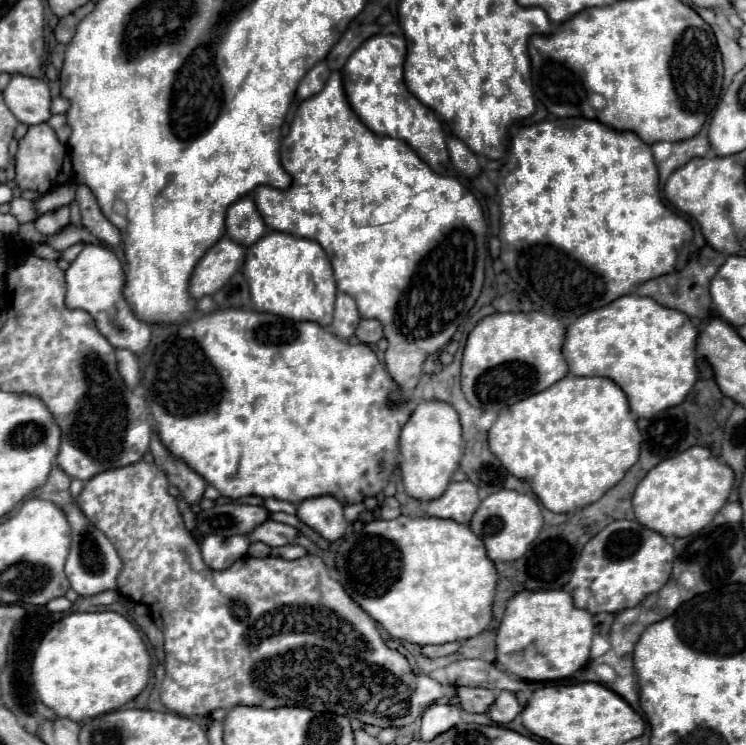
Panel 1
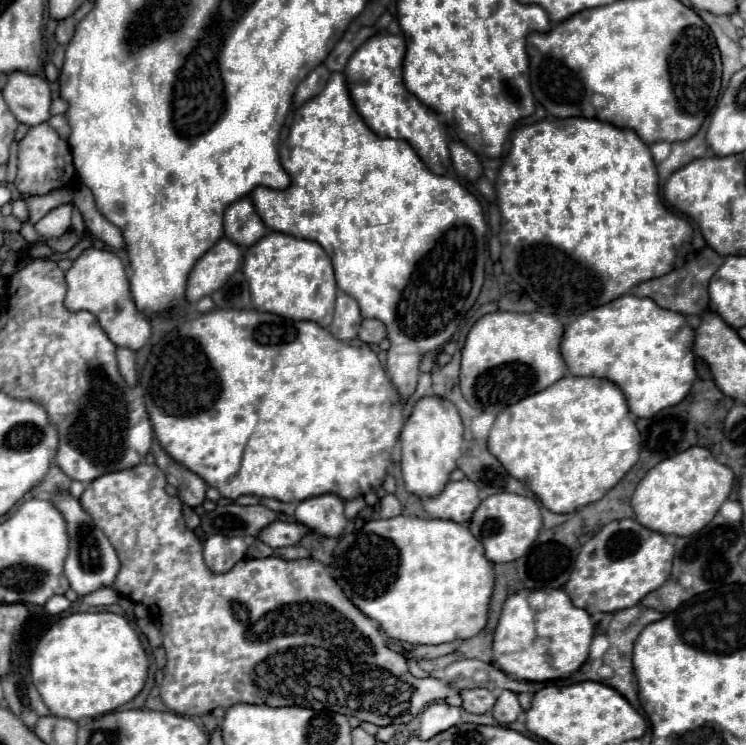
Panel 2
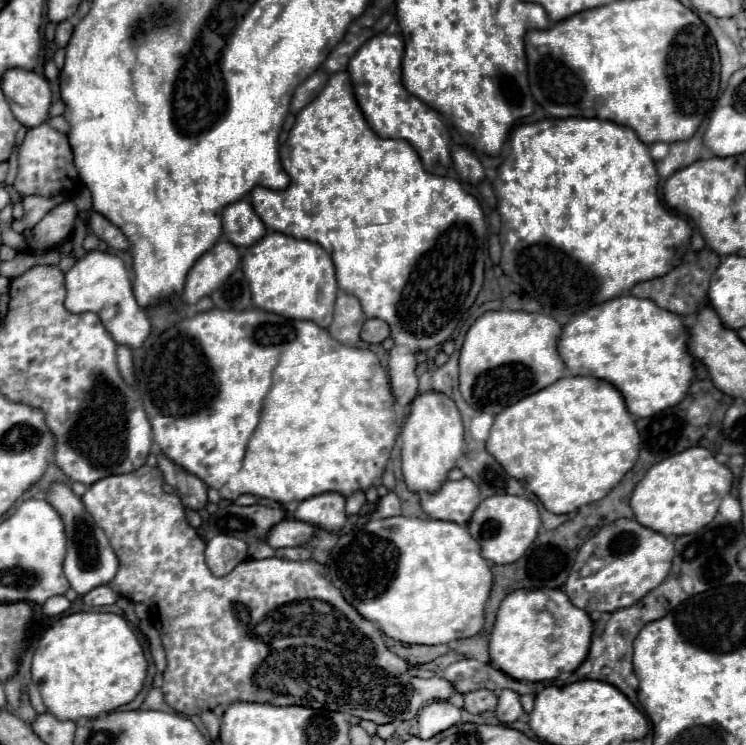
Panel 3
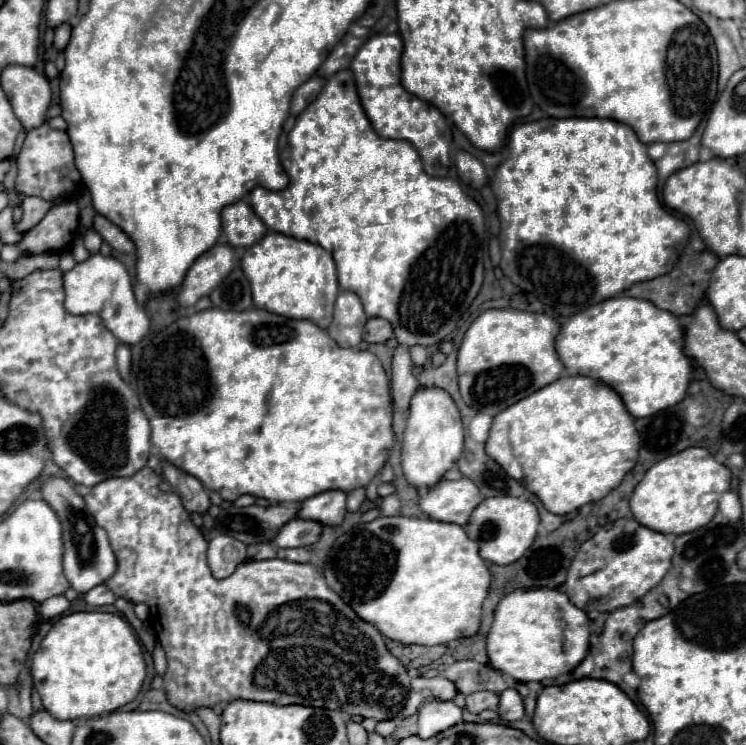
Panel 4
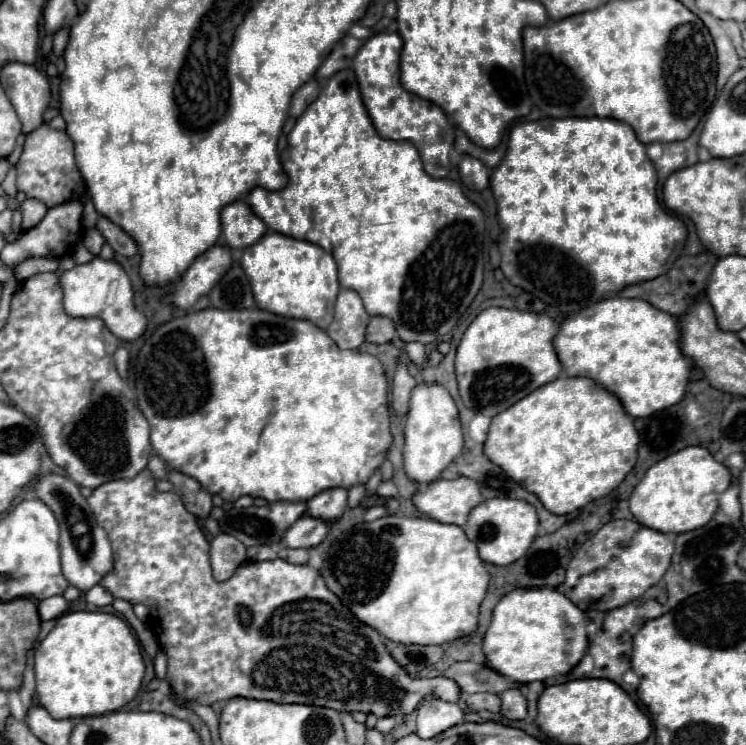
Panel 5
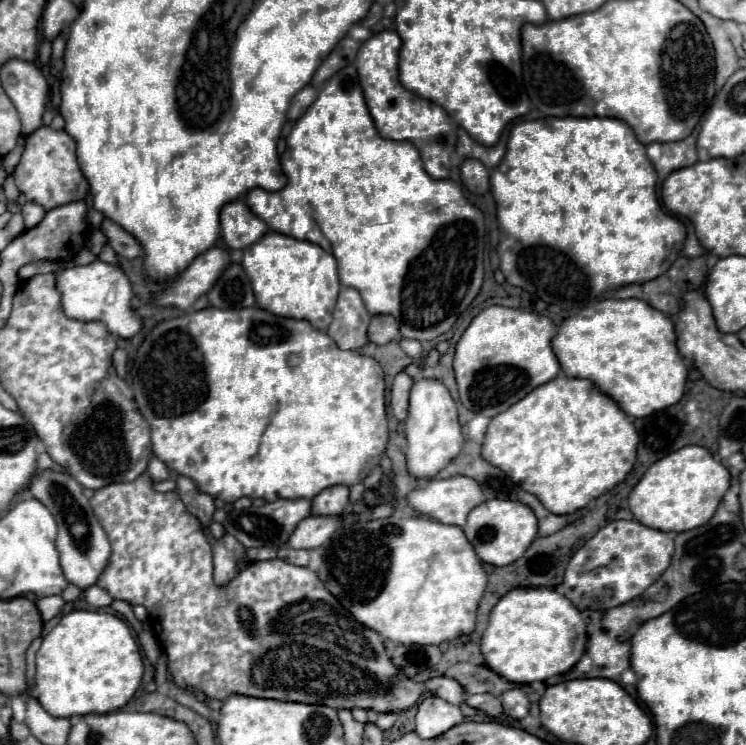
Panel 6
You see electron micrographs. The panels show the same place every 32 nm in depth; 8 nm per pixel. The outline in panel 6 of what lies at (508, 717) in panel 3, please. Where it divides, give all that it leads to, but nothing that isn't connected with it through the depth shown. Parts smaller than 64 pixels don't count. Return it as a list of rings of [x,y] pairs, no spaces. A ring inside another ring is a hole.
[[[512,688],[502,694],[502,704],[504,704],[504,714],[510,718],[526,718],[530,714],[530,698],[524,690]]]

